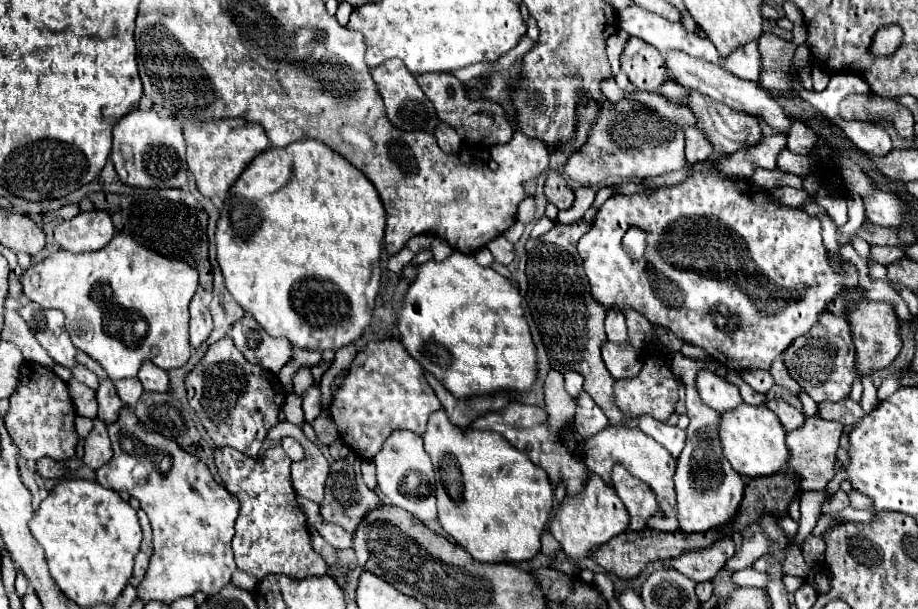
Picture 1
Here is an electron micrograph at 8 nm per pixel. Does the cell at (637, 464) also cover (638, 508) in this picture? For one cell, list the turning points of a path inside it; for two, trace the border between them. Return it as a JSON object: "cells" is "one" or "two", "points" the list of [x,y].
{"cells":"two","points":[[618,464],[624,465],[624,468],[632,476],[648,483],[649,487],[655,492],[658,509],[652,517],[647,519],[646,527]]}

